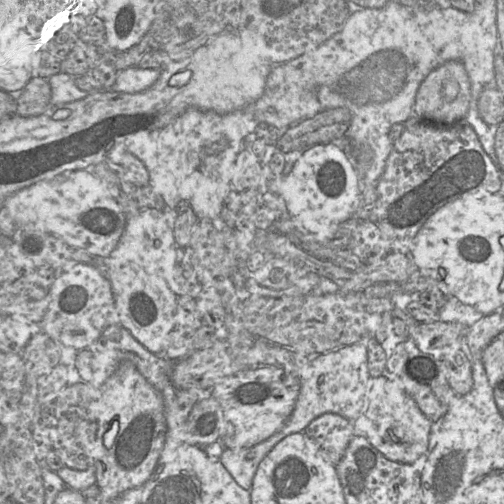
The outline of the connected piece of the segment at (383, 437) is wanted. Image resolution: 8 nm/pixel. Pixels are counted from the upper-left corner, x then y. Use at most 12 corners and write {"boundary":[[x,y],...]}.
{"boundary":[[370,377],[366,437],[390,461],[428,454],[432,422],[396,377]]}

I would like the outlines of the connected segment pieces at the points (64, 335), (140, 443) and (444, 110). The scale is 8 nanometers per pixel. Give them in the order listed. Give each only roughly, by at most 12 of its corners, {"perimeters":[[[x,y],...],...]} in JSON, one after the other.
{"perimeters":[[[92,265],[58,271],[41,330],[78,352],[105,329],[110,281]],[[132,363],[39,377],[64,466],[114,500],[149,479],[164,401]],[[447,61],[421,83],[414,115],[465,121],[471,83],[462,62]]]}

